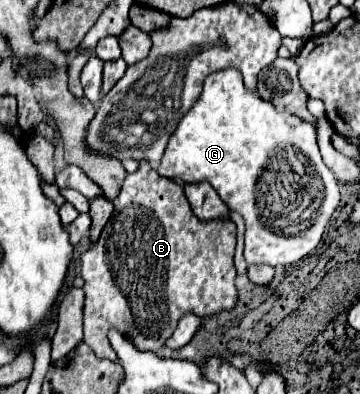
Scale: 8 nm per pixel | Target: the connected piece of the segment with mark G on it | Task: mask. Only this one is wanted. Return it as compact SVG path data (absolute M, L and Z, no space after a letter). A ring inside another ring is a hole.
M224 69L206 77L200 99L190 113L184 115L184 121L180 121L176 133L168 141L158 173L184 183L208 181L220 193L222 201L244 217L244 259L248 265L292 265L312 253L340 203L338 181L322 161L314 127L288 111L278 113L274 105L262 101L256 91L246 89L238 69ZM266 171L272 171L272 179L262 179Z

